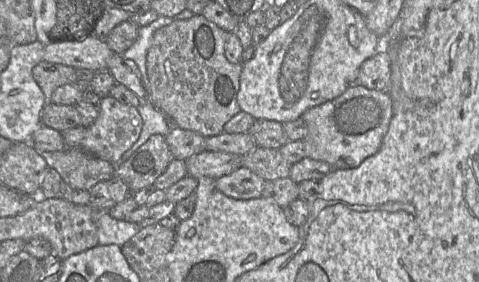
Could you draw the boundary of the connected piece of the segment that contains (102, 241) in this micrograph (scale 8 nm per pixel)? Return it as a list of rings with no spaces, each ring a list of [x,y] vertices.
[[[95,210],[93,220],[97,227],[98,245],[115,244],[121,247],[140,230],[137,223],[115,219],[109,211]]]

